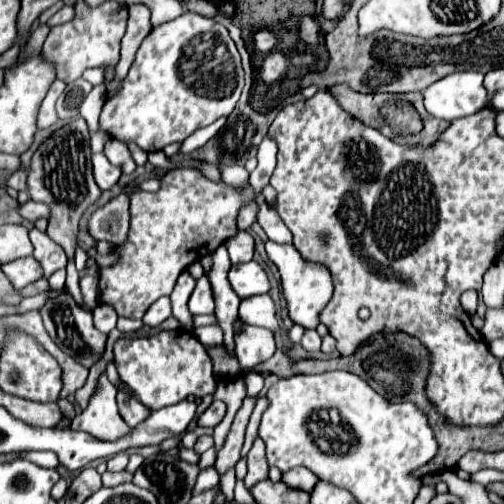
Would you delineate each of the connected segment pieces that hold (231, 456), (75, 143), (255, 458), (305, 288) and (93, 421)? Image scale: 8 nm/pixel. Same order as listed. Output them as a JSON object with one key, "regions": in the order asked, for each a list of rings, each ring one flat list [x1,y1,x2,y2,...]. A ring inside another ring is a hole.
{"regions":[[[247,396,243,400,243,406,239,408,239,412,235,414,235,420,231,424,231,430,225,438,225,444,223,448,217,452,217,462,215,462,215,468,219,470,219,474,223,474,227,468,235,466,237,460,239,460,239,452,241,452,241,446,243,446,243,436,245,436,245,428,247,428,247,422,249,422,249,416,255,408,255,402,257,402,257,396]],[[81,116,61,126,59,130,55,130,55,134,39,146,31,162,27,190,33,200,43,202,51,208,51,220,49,220,47,234,53,242,63,246,69,258,73,258,79,220,85,214,85,210,101,196,101,190,93,180,89,130,87,130,87,122]],[[257,438,253,442,253,448,247,454,247,466,249,466,249,472,245,476,247,488,251,488,255,482,261,482,261,480,267,478,269,464,267,464,267,458,265,458,265,446,263,446,261,438]],[[267,240,265,252,267,252,267,258,277,266,281,274,283,296,287,300,287,310,289,310,289,318,293,320,293,324,299,324,305,330,317,328,319,312,325,308,325,304,331,300,331,294,333,294,329,270,321,264,311,264,303,260,293,244,277,244,273,240]],[[101,376,95,394,89,400,89,406,73,418,71,428,89,432,91,436,101,438,105,442,113,442,123,438,123,434,129,434,131,428,123,422,117,412,115,394,115,386,107,380,107,376]]]}

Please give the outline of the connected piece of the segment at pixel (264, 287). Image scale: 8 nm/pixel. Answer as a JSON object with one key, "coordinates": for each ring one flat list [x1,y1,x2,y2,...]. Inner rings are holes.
{"coordinates":[[257,262,231,264,229,268,229,284,239,298,249,298,257,294,269,292,269,280,263,268]]}

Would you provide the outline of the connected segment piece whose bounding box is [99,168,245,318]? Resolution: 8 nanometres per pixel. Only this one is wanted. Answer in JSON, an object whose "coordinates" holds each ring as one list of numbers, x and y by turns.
{"coordinates":[[193,168,167,172,155,194,143,190,129,194,127,240,113,250,119,260,99,272,99,304,113,306,123,318,143,318,157,298,171,294,177,276,191,262,213,254,215,242,225,242,237,232,235,218,243,198,245,192,239,194,227,184,215,184]]}

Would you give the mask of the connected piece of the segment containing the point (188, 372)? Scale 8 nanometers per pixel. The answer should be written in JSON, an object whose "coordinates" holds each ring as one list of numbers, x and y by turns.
{"coordinates":[[167,330,149,338,123,338,115,344,115,368,119,378,137,394,149,410,159,410,185,400,189,394,205,396,215,390,213,364,205,346,185,330]]}

